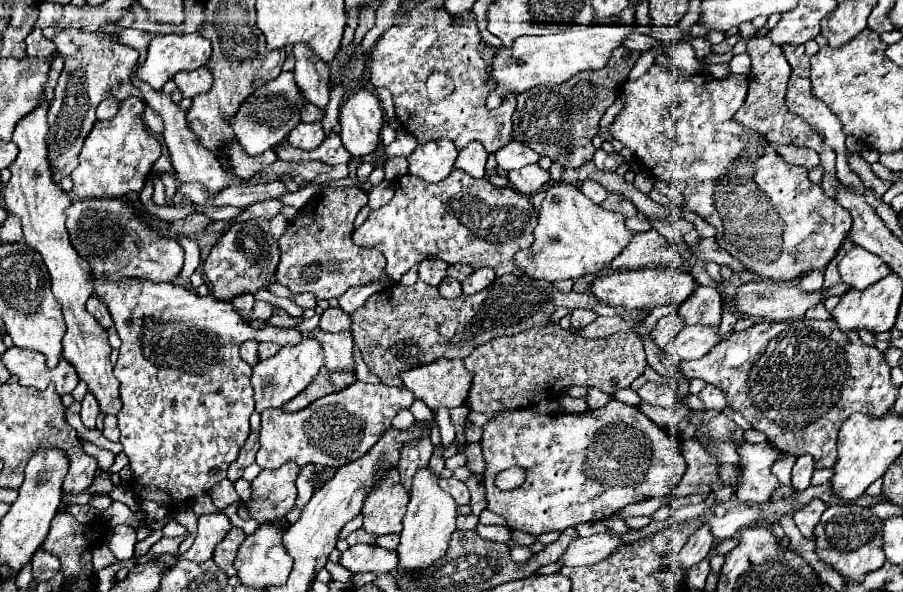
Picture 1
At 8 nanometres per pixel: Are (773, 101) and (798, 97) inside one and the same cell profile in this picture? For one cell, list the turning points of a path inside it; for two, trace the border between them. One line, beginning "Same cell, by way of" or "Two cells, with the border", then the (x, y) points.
Two cells, with the border (792, 71), (784, 102), (787, 104), (788, 110), (792, 111), (792, 114), (803, 118), (804, 122), (808, 123)

